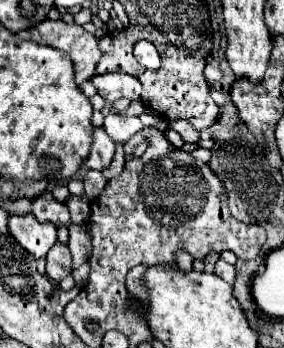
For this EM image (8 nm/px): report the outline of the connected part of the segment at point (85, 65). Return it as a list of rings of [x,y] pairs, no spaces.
[[[43,20],[29,30],[17,32],[21,40],[31,40],[51,48],[67,52],[75,64],[75,82],[81,84],[95,76],[95,66],[101,58],[99,44],[93,34],[85,32],[83,26],[65,24],[63,20]]]

